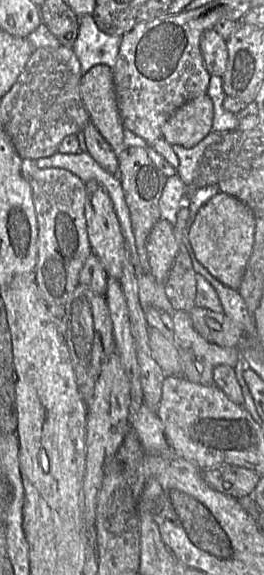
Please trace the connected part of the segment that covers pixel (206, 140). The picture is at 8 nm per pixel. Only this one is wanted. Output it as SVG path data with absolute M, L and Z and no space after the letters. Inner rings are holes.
M211 131L197 145L191 148L185 148L181 145L172 146L179 159L176 174L186 185L193 183L197 176L203 154L207 147L221 141L222 134L223 133Z

